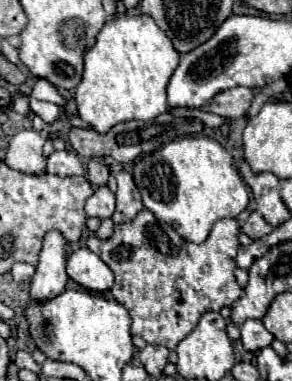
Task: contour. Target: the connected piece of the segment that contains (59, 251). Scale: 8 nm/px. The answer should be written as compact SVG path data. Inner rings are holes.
M50 231L44 237L44 247L40 253L40 261L36 273L30 283L30 301L44 303L60 295L66 289L66 239L58 231Z

